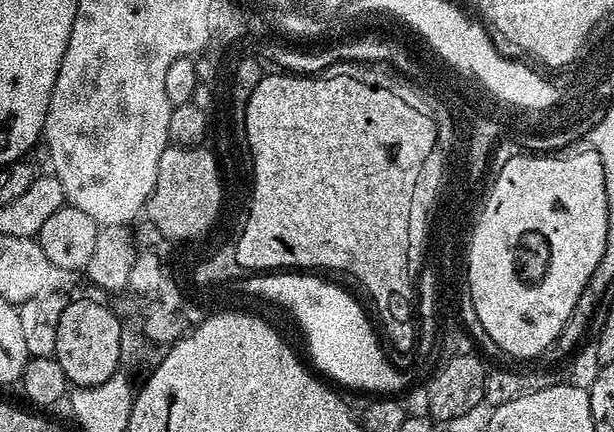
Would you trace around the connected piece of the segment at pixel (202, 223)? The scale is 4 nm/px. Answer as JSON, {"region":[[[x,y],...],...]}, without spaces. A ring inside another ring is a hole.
{"region":[[[171,144],[160,156],[156,168],[156,188],[152,188],[152,196],[146,201],[144,214],[149,222],[156,224],[163,239],[177,240],[181,235],[196,234],[199,230],[207,230],[207,227],[217,223],[219,215],[223,213],[224,174],[218,171],[219,159],[216,157],[215,151],[206,149],[205,145],[175,146]]]}

